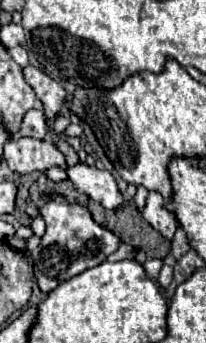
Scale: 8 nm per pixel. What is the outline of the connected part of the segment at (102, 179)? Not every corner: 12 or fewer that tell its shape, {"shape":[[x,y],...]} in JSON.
{"shape":[[88,164],[68,168],[68,178],[108,210],[124,196],[108,170]]}

